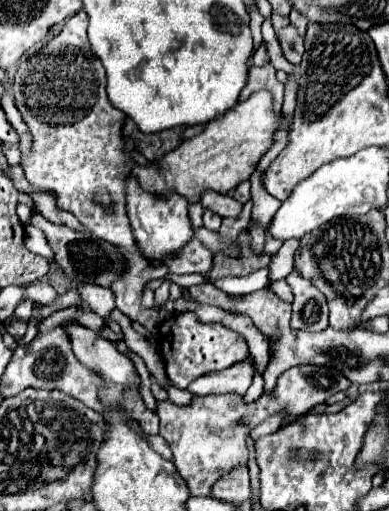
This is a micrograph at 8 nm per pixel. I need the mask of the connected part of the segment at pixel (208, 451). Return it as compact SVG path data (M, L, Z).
M296 365L286 369L278 381L274 391L268 395L262 393L260 399L246 403L242 395L224 393L224 395L194 395L190 405L174 405L170 401L160 401L158 417L160 417L160 435L168 441L174 453L174 465L178 473L186 479L190 495L212 495L212 485L228 475L232 469L240 465L248 465L248 445L246 439L250 431L276 413L284 415L304 415L314 405L322 403L330 395L344 391L350 381L330 369L316 365Z

